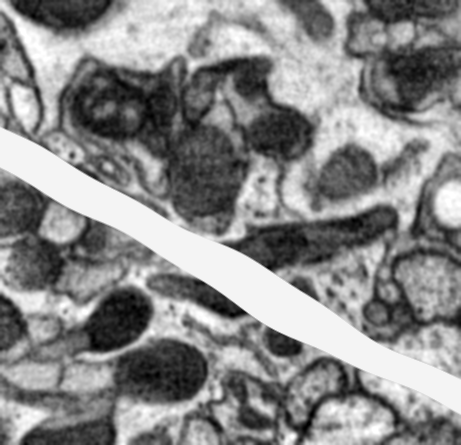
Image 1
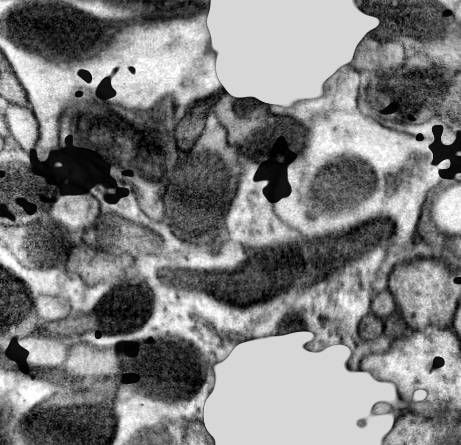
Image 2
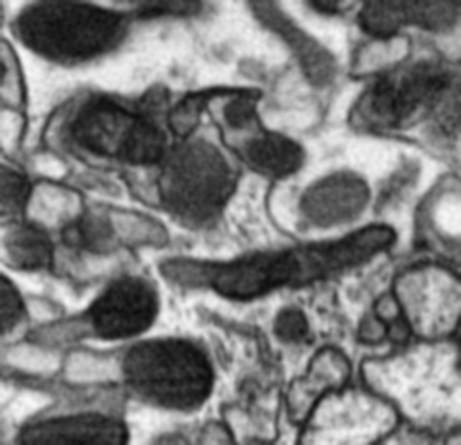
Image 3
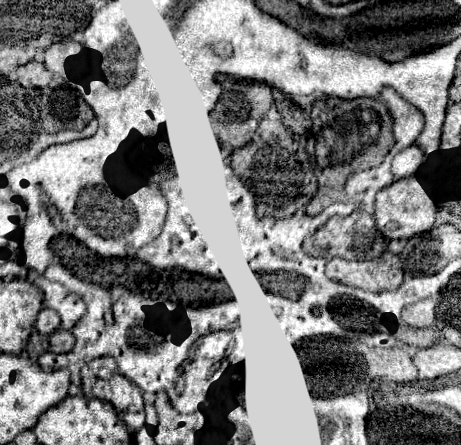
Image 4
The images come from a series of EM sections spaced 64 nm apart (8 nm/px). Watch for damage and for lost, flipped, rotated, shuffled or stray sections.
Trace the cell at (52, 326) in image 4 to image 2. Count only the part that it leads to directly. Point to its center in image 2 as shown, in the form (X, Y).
(382, 305)

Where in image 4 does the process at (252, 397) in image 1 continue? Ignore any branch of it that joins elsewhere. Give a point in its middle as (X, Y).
(182, 432)

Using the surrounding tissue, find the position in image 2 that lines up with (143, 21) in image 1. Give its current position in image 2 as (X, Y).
(134, 55)

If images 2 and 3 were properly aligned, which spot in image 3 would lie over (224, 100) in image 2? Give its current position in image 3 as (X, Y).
(215, 101)

